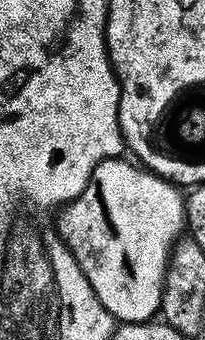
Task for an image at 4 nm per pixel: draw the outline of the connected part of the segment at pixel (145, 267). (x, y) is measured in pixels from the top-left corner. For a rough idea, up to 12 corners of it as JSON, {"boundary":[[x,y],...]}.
{"boundary":[[101,160],[58,237],[122,324],[159,315],[183,193]]}

